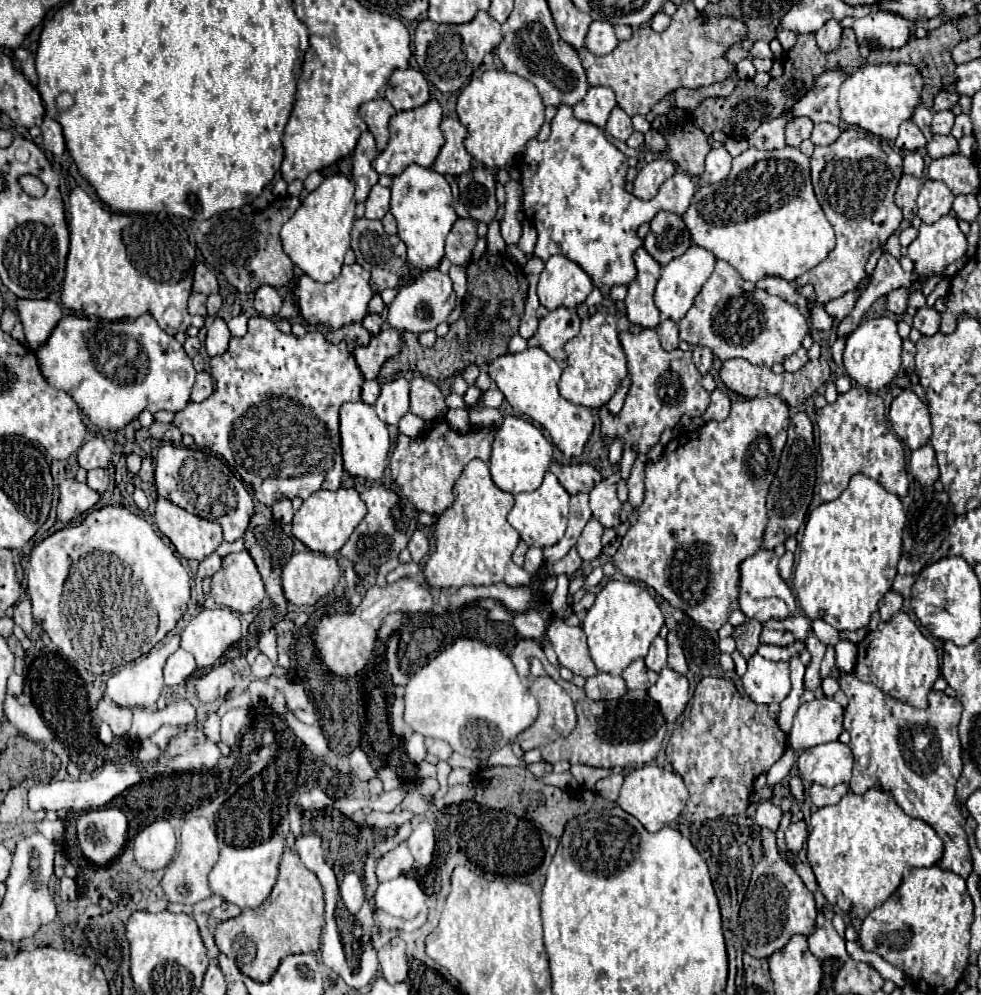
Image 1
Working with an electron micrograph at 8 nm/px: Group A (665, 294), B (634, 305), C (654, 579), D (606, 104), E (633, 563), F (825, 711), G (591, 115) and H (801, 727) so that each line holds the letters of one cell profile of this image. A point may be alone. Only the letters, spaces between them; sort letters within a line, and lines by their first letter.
A
B
C E
D G
F H

